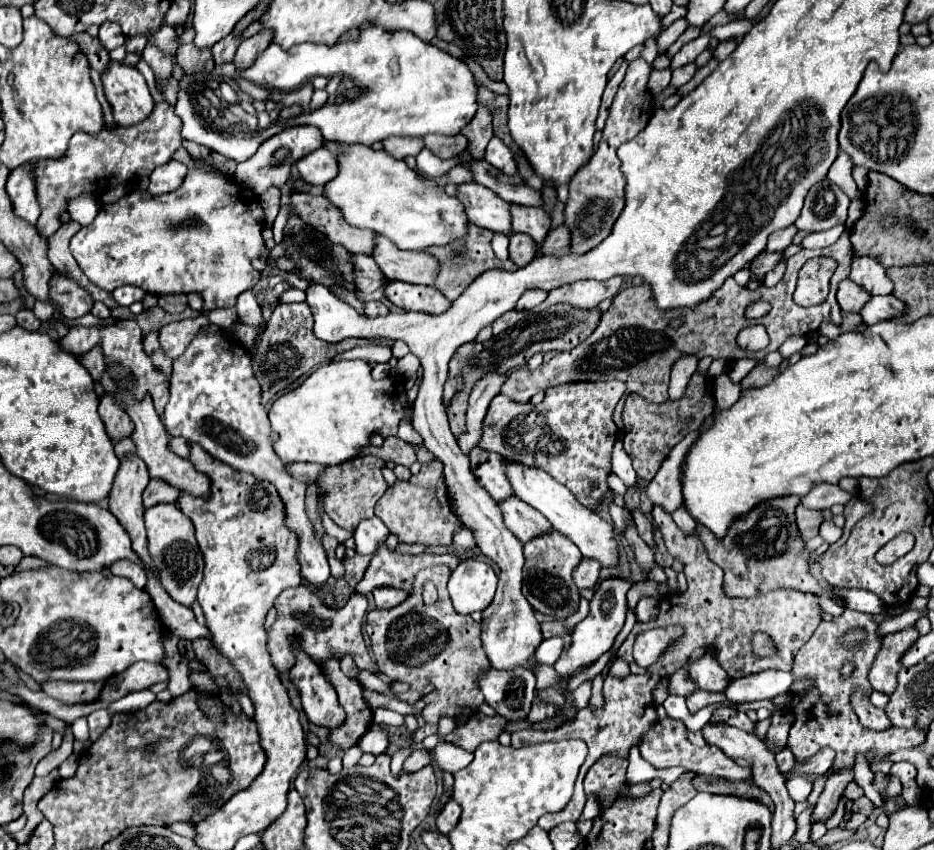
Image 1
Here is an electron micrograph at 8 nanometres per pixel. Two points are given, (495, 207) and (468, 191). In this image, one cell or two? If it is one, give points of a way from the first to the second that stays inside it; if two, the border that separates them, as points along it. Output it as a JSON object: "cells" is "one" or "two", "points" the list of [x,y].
{"cells":"one","points":[[478,204]]}

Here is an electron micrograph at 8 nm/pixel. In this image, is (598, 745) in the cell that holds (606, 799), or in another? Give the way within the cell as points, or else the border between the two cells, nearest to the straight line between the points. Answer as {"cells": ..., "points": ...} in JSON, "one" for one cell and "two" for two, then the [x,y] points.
{"cells":"two","points":[[586,797],[583,780],[589,768],[599,758],[603,756],[618,756],[628,759]]}

